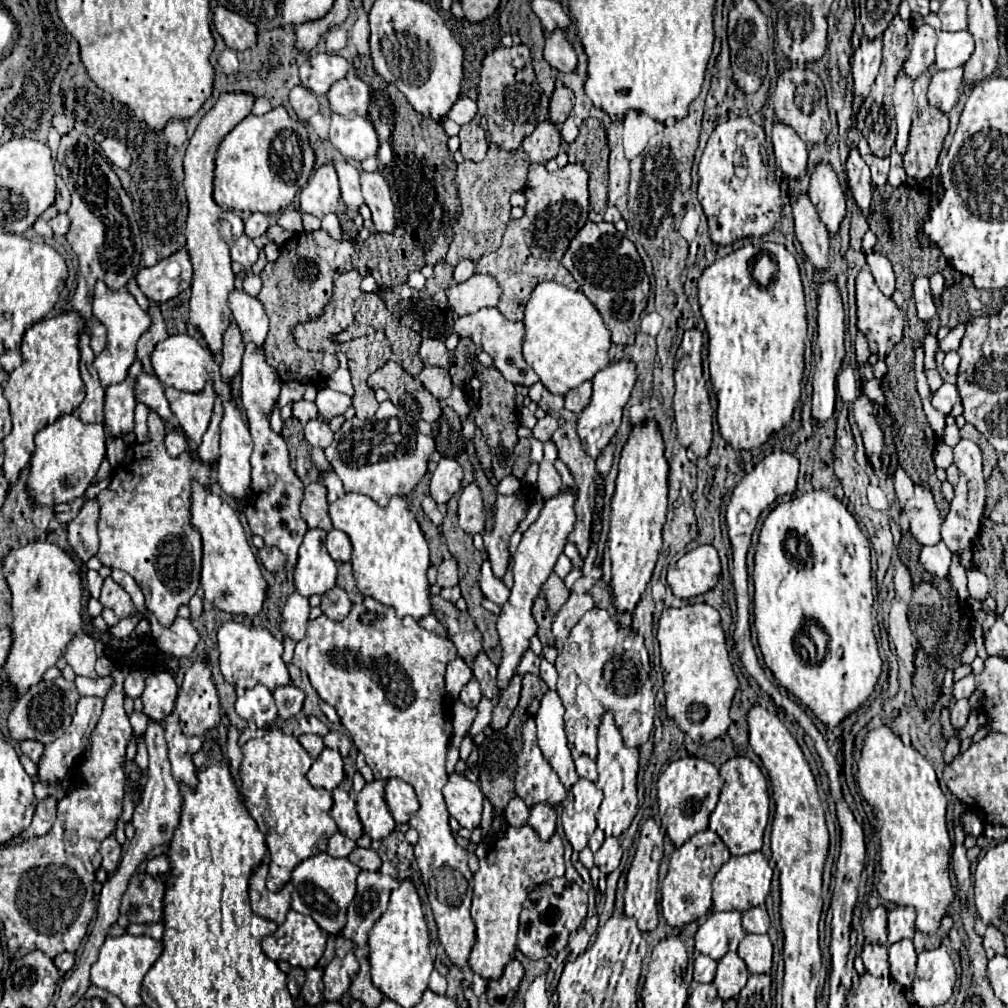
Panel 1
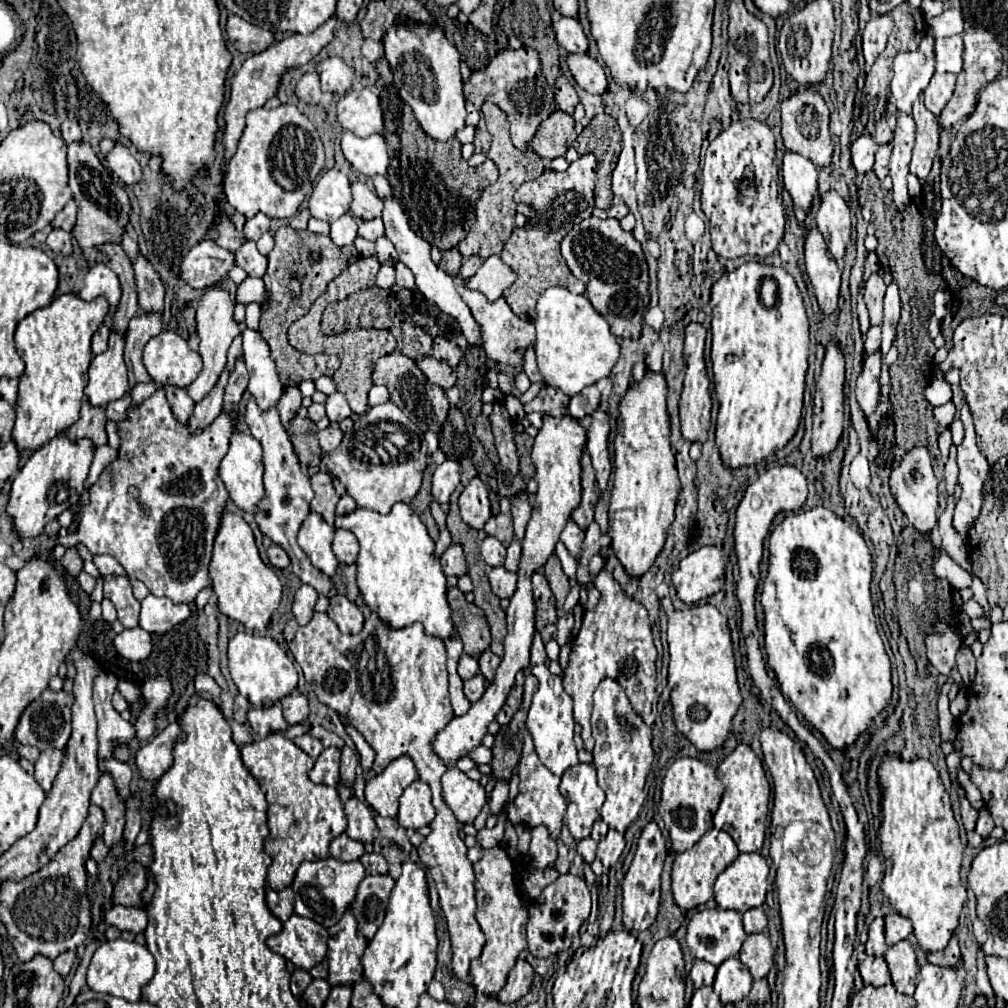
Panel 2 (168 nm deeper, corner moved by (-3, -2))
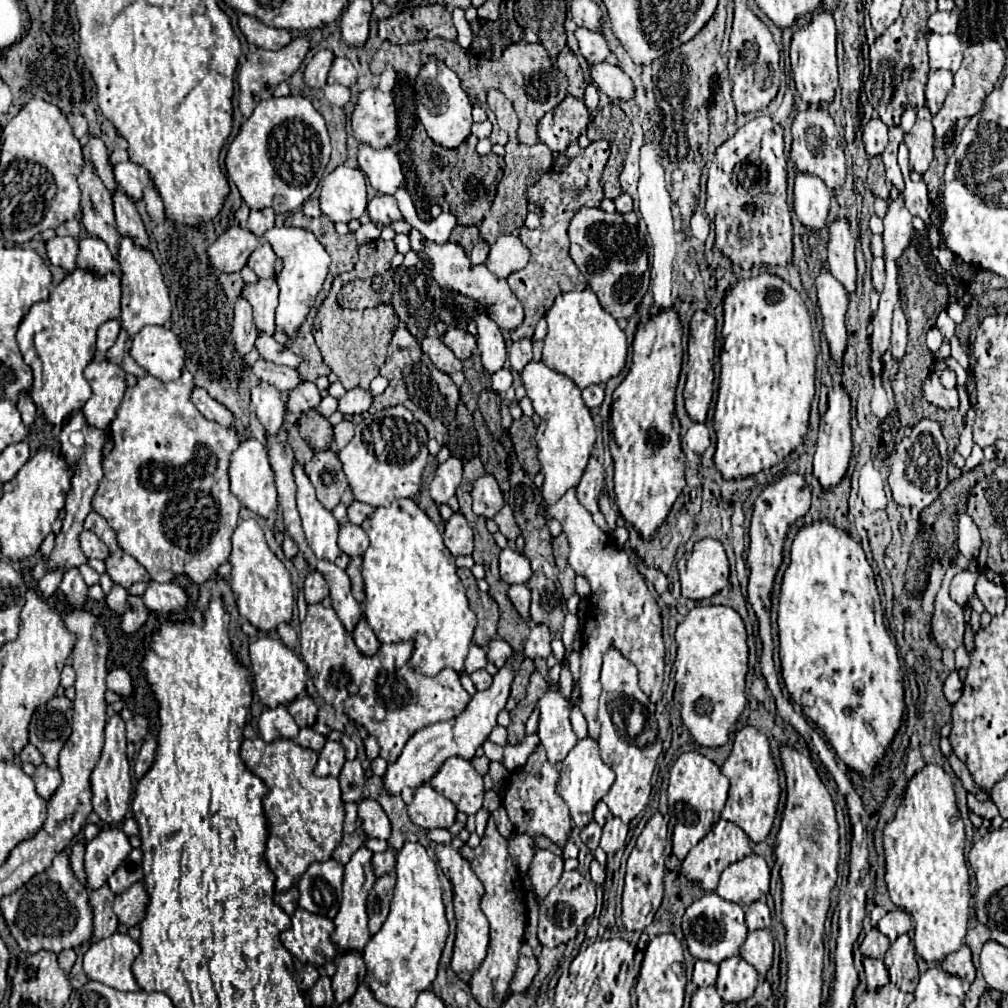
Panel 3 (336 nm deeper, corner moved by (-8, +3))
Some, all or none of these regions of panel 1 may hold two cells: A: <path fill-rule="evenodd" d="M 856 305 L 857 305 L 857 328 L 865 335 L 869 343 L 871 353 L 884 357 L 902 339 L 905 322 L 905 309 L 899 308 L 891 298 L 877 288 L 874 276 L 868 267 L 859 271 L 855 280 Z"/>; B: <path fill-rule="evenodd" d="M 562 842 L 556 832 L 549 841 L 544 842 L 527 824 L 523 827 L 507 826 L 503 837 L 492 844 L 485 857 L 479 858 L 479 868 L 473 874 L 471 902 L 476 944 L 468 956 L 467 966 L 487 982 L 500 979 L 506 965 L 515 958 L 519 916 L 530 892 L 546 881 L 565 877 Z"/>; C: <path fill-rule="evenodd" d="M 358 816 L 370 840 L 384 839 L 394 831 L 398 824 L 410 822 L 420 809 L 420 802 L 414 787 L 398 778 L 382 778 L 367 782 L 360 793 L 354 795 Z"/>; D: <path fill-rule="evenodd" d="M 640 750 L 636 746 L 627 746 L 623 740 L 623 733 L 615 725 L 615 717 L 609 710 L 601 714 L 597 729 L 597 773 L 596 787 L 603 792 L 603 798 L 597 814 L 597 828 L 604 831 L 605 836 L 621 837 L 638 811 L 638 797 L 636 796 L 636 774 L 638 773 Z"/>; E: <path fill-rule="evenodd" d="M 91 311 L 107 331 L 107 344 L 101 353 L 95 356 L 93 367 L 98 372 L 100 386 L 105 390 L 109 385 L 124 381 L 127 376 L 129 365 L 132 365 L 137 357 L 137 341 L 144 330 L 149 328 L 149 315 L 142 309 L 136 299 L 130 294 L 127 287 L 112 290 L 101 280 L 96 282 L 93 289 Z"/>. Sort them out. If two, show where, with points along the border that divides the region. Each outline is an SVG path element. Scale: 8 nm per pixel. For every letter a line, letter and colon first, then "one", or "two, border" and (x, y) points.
A: one
B: one
C: two, border (388, 779), (383, 792), (389, 812), (397, 824)
D: one
E: one

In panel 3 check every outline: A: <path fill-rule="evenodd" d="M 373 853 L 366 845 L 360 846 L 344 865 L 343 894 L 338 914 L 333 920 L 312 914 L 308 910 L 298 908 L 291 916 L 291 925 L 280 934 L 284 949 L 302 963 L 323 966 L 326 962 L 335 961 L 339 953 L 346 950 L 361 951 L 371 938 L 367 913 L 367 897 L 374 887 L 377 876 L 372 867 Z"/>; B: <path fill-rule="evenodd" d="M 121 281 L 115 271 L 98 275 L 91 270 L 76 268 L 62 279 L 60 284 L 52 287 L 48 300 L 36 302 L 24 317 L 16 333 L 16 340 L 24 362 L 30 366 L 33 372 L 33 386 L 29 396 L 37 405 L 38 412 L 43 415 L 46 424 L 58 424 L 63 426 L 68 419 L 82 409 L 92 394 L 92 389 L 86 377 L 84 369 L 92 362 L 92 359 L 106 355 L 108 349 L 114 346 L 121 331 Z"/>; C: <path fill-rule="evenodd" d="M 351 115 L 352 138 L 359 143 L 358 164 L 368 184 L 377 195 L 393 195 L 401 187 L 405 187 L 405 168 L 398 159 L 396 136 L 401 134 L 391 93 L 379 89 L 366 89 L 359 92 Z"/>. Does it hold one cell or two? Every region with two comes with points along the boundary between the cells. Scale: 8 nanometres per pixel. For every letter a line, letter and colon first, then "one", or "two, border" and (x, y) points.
A: two, border (333, 920), (334, 928), (330, 938), (339, 952)
B: two, border (118, 319), (108, 319), (96, 330), (95, 346), (98, 353)
C: two, border (359, 143), (367, 143), (376, 149), (384, 146), (395, 148)

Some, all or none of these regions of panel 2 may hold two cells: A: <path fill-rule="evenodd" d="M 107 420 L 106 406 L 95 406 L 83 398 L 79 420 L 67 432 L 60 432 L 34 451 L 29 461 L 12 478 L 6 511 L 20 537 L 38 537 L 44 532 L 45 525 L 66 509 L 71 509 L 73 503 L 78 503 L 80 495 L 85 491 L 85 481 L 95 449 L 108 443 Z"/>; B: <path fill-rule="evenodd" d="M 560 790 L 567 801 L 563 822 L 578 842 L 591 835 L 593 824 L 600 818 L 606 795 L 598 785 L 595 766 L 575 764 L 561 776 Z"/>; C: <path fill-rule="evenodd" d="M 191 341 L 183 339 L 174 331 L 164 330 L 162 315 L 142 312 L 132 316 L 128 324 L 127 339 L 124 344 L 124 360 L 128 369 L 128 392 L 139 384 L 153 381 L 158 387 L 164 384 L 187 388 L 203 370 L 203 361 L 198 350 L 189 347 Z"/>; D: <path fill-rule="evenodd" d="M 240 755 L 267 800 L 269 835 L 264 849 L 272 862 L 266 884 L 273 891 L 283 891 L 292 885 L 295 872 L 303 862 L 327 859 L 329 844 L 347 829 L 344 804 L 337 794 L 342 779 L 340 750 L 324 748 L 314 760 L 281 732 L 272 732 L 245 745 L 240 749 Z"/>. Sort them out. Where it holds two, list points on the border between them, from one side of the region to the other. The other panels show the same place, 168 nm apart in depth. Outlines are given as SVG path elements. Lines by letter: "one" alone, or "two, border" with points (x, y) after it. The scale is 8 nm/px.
A: two, border (66, 432), (66, 435), (72, 439), (86, 436), (94, 444), (95, 448)
B: one
C: two, border (163, 330), (153, 336), (144, 345), (142, 351), (143, 365), (152, 380)
D: two, border (315, 760), (307, 775), (314, 782), (336, 788)

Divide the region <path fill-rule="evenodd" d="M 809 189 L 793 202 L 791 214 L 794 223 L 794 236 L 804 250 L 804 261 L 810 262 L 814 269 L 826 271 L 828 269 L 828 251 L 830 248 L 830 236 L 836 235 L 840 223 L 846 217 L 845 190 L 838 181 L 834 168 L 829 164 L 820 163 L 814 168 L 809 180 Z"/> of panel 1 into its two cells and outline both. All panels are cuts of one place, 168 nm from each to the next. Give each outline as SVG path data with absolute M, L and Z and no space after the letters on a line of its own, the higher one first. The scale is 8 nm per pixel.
M820 163L814 168L809 180L807 196L820 220L824 223L829 235L836 235L840 223L846 217L845 190L838 181L834 168L829 164Z
M807 193L799 195L793 202L791 219L794 223L795 239L804 250L804 261L810 262L818 271L826 271L830 263L830 236Z

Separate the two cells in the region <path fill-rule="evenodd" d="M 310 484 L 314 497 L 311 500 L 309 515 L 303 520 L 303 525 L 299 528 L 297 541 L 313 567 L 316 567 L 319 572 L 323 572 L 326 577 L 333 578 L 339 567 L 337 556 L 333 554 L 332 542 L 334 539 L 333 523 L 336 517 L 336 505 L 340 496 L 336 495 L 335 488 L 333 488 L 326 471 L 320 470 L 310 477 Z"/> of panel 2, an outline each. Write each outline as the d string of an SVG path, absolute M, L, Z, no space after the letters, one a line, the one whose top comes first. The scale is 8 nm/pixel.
M320 470L310 477L310 484L314 492L310 512L321 515L324 521L334 528L336 505L340 496L336 495L329 475L327 475L326 471Z
M309 512L308 517L303 520L303 525L299 528L297 541L299 547L306 553L306 556L319 572L323 572L326 577L333 578L339 567L337 556L333 554L332 542L334 539L334 528L332 528L321 515Z

